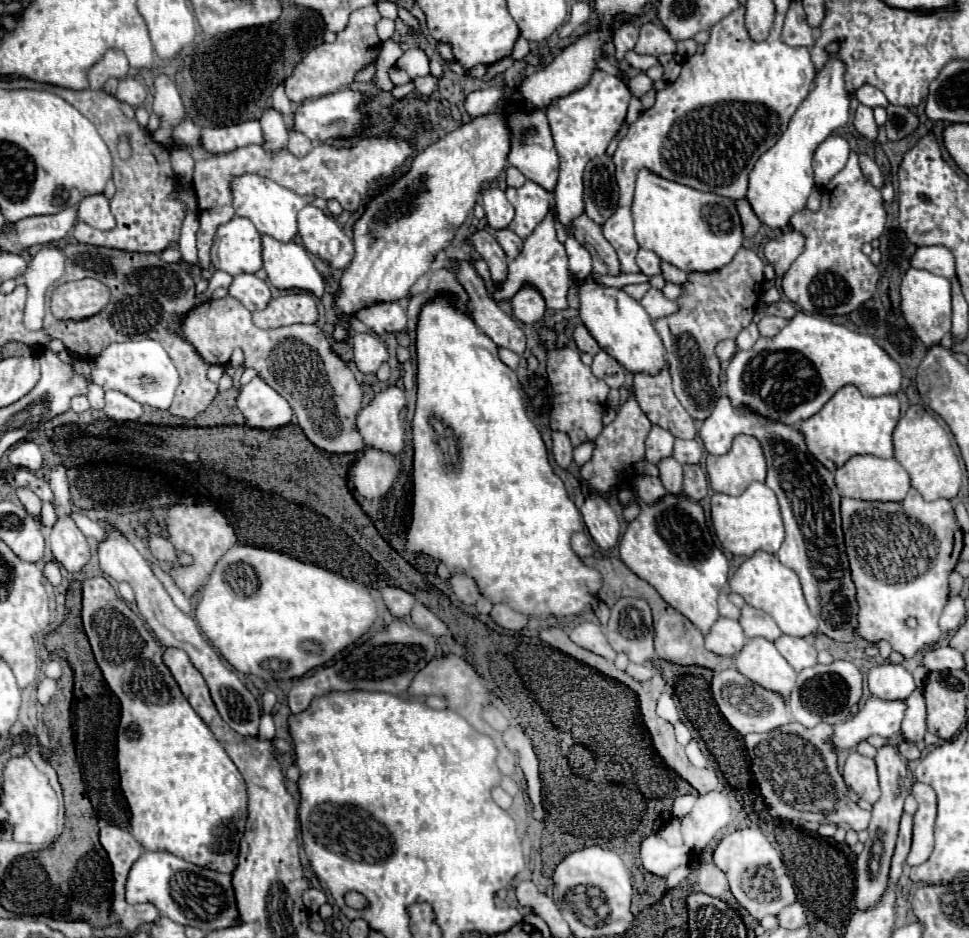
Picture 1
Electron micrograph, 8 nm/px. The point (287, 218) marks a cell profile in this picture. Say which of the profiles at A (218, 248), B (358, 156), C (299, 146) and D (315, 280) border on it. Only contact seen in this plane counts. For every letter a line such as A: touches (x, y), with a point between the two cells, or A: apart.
A: touches (251, 222)
B: touches (261, 176)
C: apart
D: touches (277, 238)

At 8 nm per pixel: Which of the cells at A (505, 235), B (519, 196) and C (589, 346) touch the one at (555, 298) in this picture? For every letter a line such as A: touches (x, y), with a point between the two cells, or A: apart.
A: touches (519, 251)
B: touches (536, 226)
C: apart

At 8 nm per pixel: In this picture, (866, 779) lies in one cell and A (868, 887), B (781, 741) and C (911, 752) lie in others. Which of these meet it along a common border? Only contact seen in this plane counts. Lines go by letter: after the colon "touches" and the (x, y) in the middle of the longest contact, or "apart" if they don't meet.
A: touches (877, 780)
B: touches (844, 781)
C: apart

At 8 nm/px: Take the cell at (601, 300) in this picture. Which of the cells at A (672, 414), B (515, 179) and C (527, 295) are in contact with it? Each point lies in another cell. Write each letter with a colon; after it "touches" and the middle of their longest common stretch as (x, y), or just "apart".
A: touches (648, 374)
B: apart
C: apart

